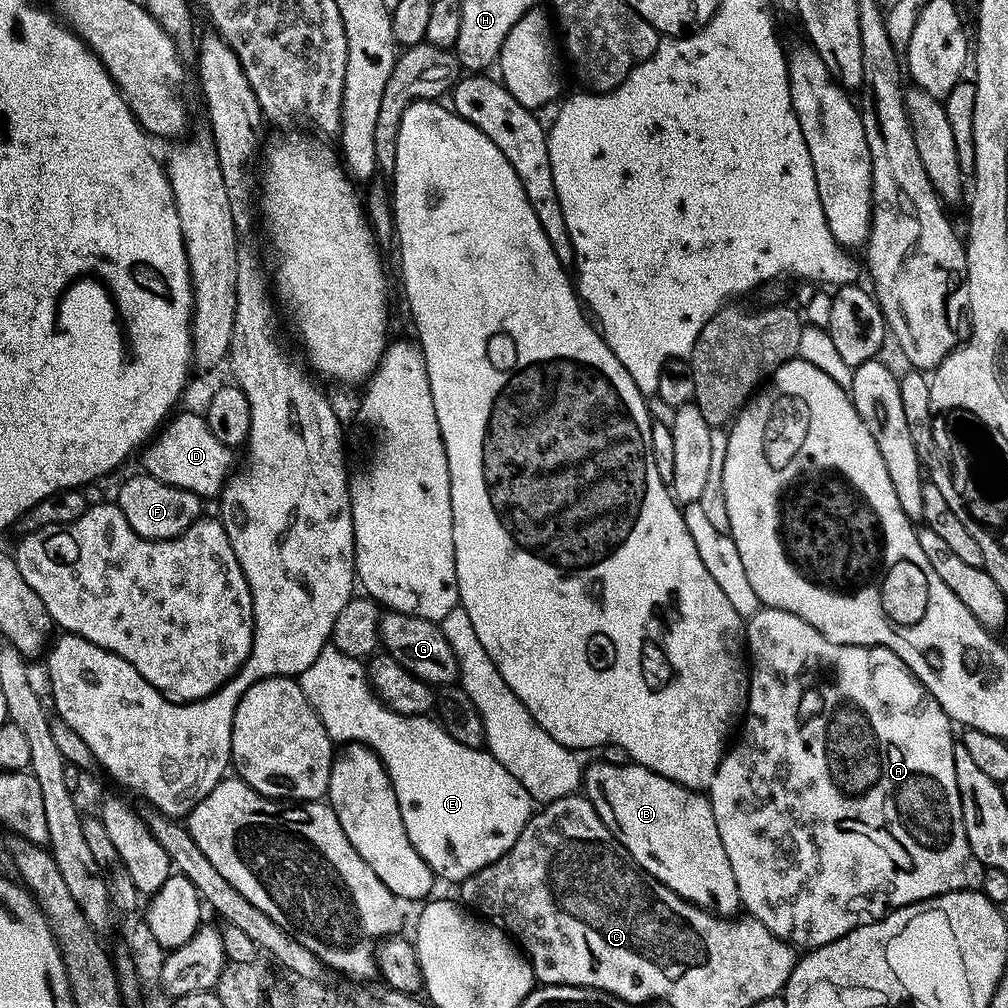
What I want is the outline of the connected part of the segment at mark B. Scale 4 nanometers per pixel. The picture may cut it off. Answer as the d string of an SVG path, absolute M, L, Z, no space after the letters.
M595 763L584 768L583 795L587 796L594 810L600 813L602 822L627 850L629 858L643 872L674 890L674 894L678 894L683 900L689 900L699 908L707 908L721 918L735 917L742 908L738 882L734 882L734 870L730 866L730 858L726 858L726 846L722 846L718 822L714 822L712 801L707 795L700 790L684 788L670 778L662 778L662 774L654 774L654 770L643 768L640 764L616 766Z

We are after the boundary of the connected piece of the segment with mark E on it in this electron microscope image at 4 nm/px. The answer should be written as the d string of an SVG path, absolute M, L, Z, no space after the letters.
M324 648L312 665L300 673L298 683L333 742L340 746L365 744L378 754L394 786L398 810L402 810L402 826L406 826L414 850L422 854L432 873L455 881L464 880L502 858L502 854L518 842L518 834L522 834L534 811L532 795L487 750L462 746L462 742L458 742L458 738L450 735L439 719L431 715L403 716L390 710L376 697L368 683L367 667L357 657L342 654L337 648Z

